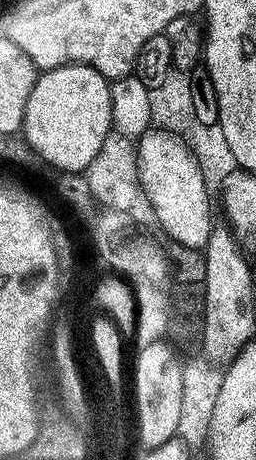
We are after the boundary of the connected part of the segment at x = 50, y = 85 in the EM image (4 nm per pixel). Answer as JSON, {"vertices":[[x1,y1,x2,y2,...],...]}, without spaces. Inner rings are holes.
{"vertices":[[68,63,40,72,25,109,22,136,26,144,44,157,48,166,78,173,86,171,105,141,112,136,110,91,112,82,86,63]]}

